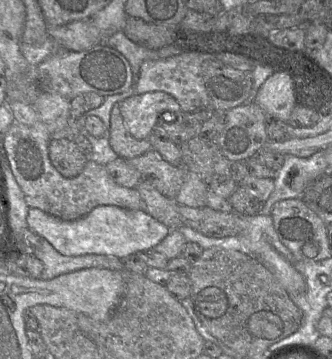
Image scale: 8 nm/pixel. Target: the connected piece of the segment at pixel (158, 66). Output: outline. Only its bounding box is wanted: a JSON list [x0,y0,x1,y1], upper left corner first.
[135,49,210,111]

